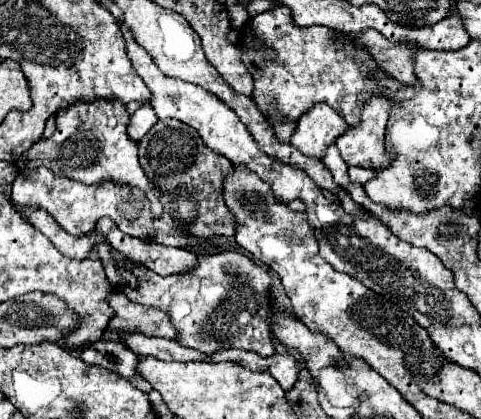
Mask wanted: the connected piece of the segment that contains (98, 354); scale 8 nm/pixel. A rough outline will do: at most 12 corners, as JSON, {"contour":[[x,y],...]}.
{"contour":[[98,340],[80,356],[86,364],[112,368],[142,392],[148,380],[136,372],[138,354],[118,342]]}

